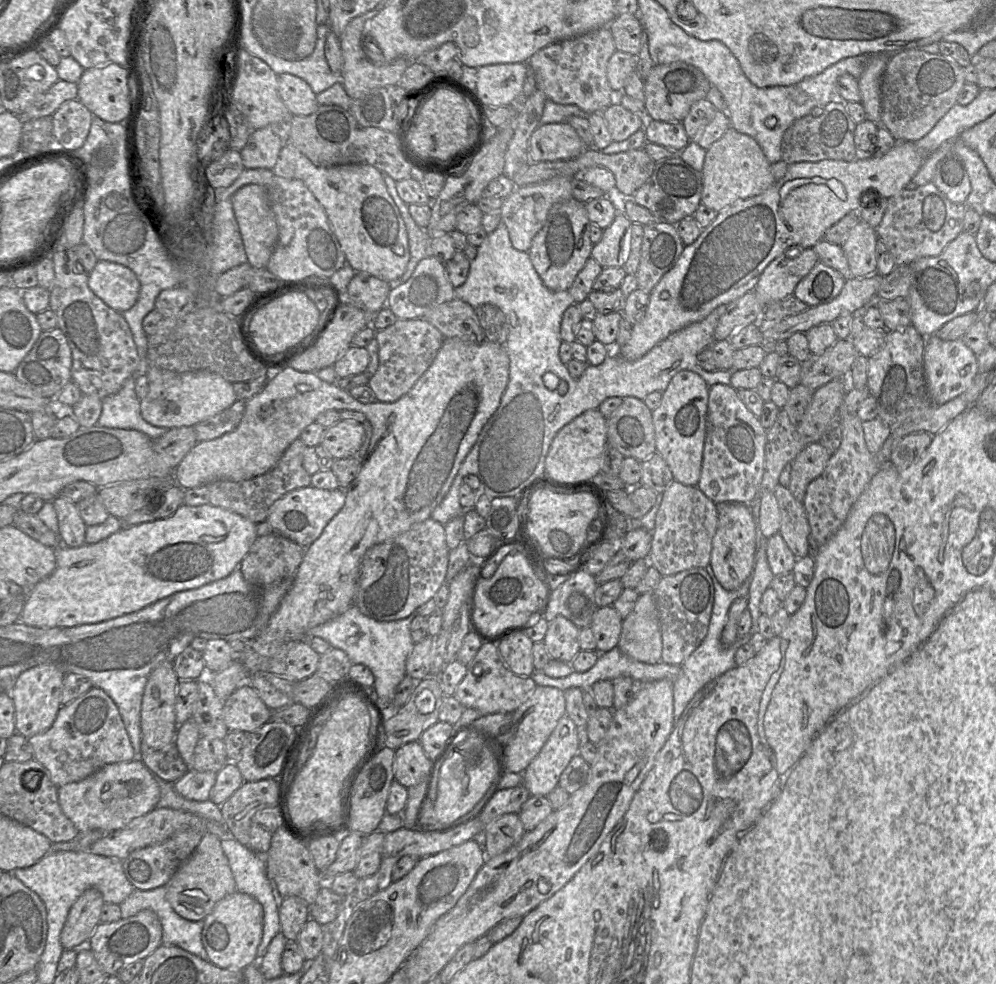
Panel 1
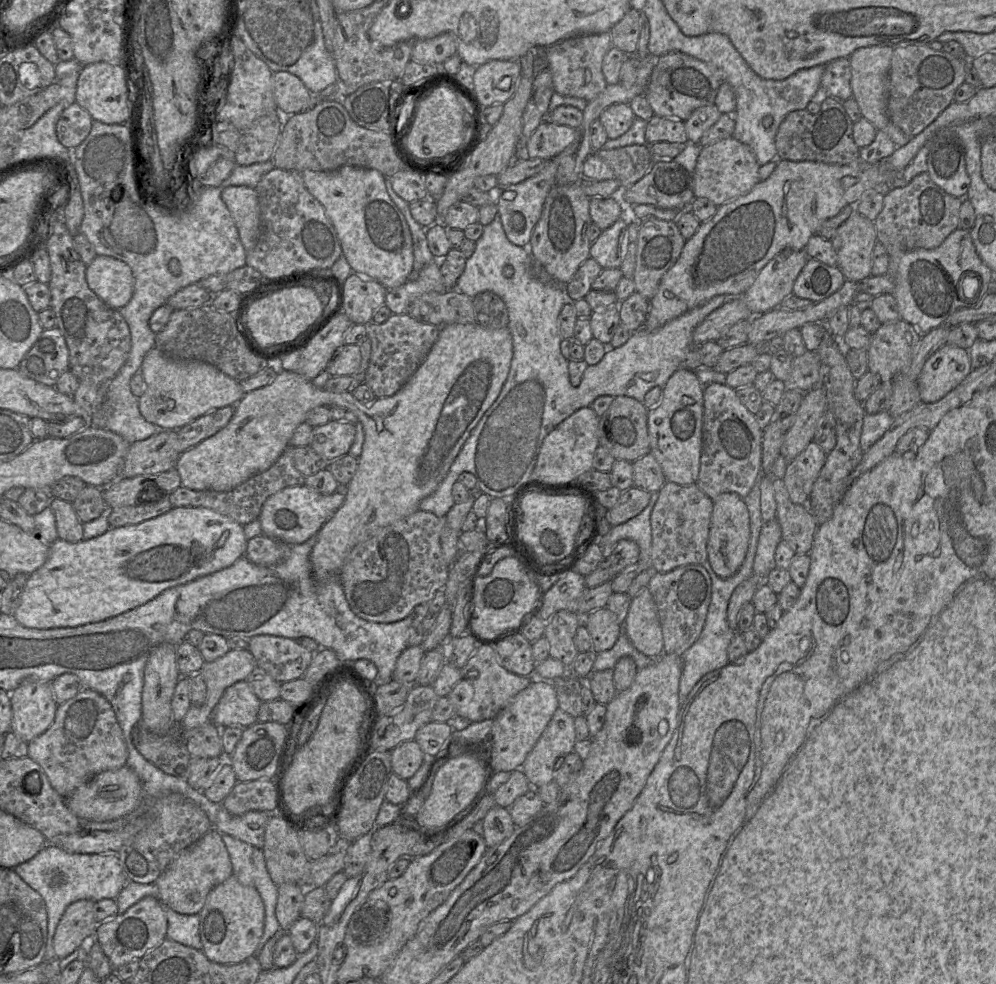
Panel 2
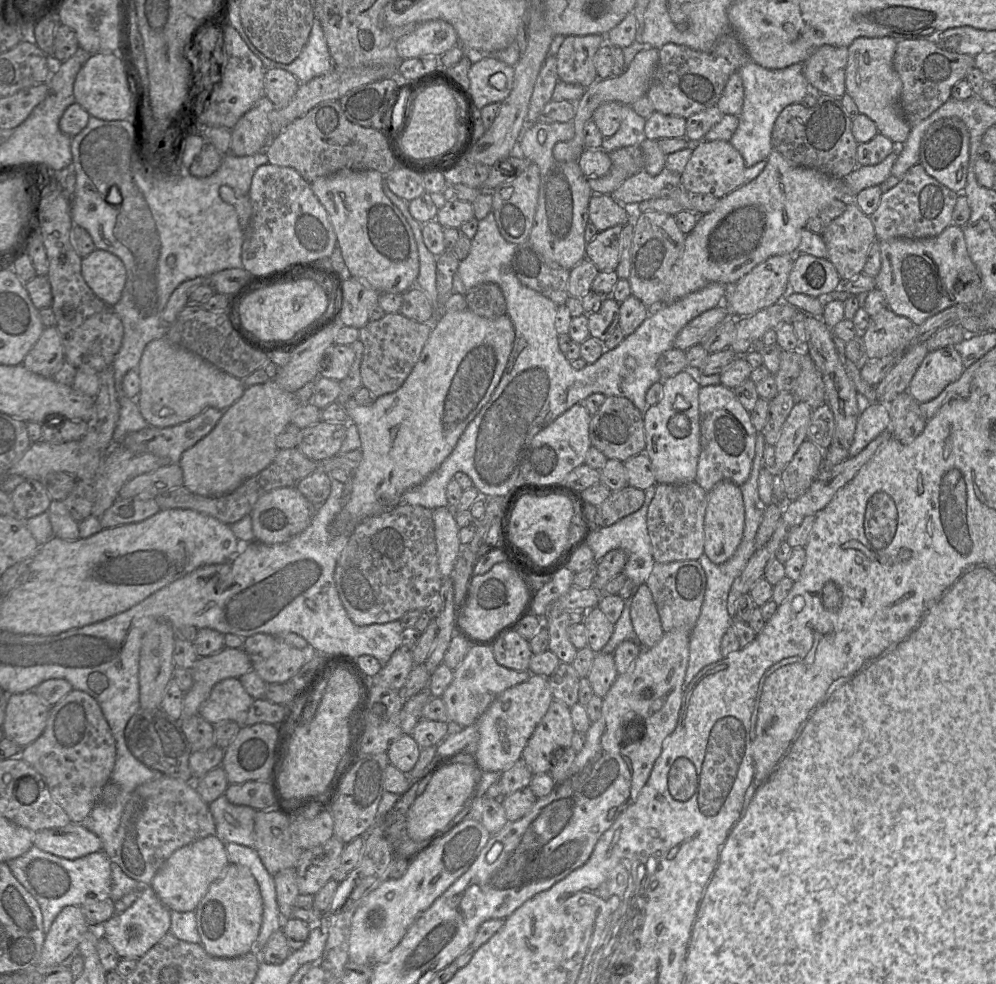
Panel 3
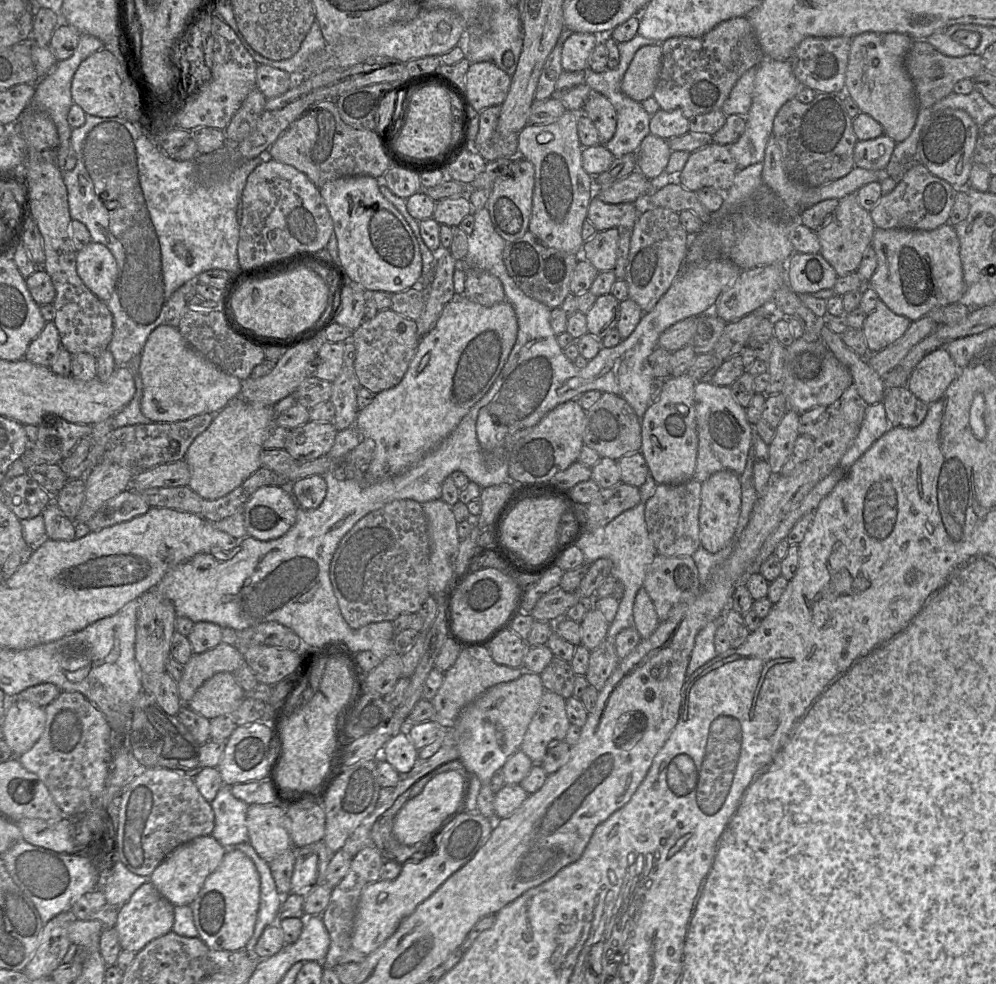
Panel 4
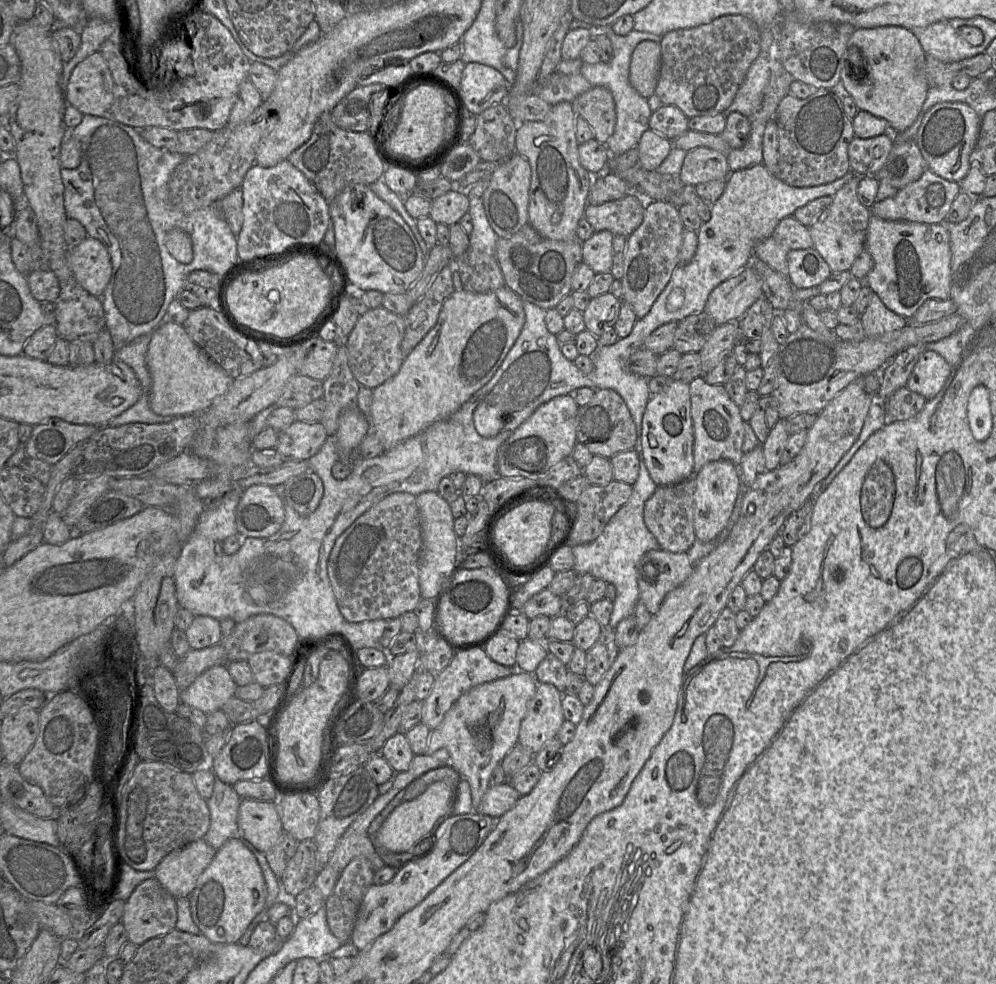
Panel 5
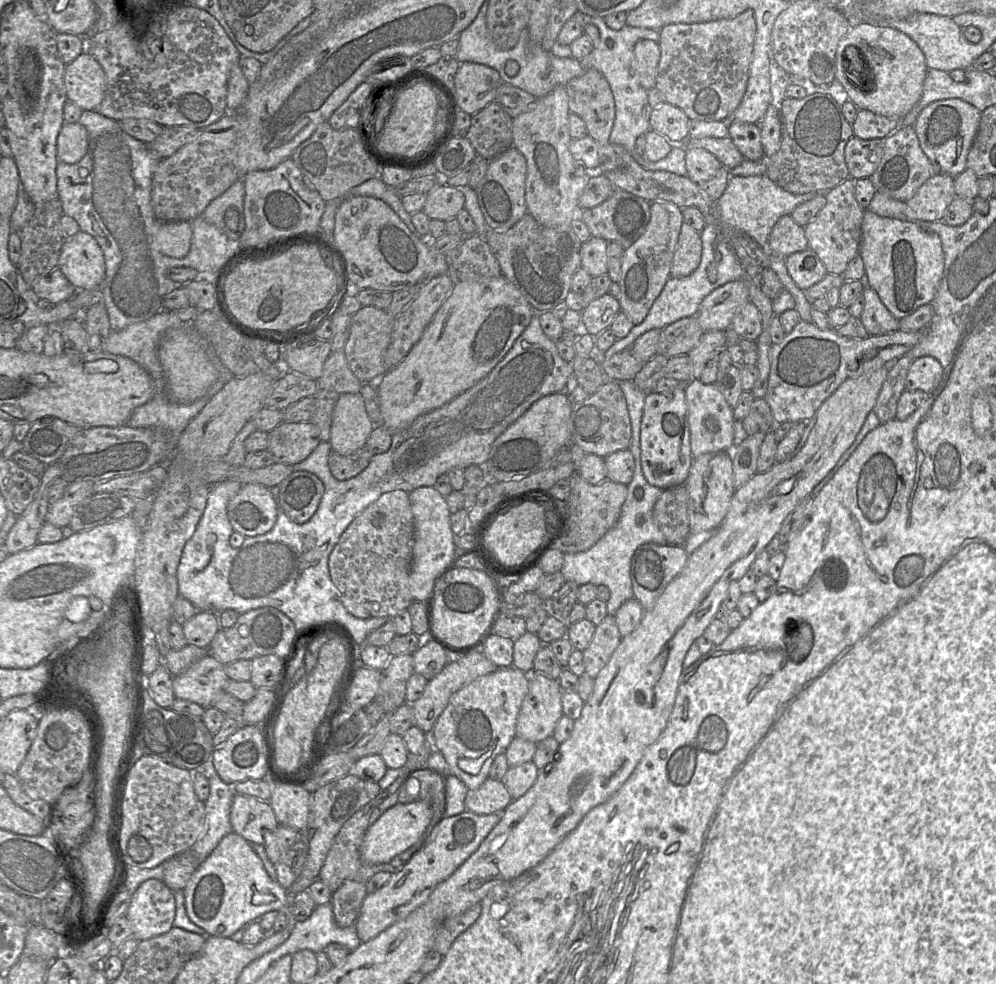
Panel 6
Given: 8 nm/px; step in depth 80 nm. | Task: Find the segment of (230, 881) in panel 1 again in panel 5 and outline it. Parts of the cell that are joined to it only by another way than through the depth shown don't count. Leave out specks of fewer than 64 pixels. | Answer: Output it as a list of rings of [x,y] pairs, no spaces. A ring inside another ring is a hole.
[[[204,839],[190,842],[166,855],[155,867],[154,878],[175,898],[188,898],[216,851]]]

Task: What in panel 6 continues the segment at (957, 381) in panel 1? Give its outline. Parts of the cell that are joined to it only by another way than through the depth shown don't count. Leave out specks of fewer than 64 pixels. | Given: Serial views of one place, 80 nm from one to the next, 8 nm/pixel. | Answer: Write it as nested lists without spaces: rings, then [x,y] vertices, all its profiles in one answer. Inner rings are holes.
[[[931,356],[919,357],[913,360],[908,370],[905,388],[931,394],[939,387],[944,375],[945,369],[937,359]]]

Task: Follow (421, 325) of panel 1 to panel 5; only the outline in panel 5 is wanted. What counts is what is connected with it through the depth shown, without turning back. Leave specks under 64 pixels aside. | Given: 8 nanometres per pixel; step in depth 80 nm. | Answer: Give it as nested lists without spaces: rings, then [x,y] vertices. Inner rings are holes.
[[[382,306],[369,309],[360,315],[353,330],[345,340],[348,350],[348,364],[360,386],[375,389],[393,377],[404,359],[401,342],[405,334],[405,318],[396,315]]]

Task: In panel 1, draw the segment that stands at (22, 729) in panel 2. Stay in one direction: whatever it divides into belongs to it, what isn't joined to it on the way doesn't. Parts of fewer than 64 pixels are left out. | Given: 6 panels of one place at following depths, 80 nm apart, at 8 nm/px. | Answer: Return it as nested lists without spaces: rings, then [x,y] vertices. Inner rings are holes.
[[[41,664],[22,672],[10,692],[15,707],[16,732],[26,738],[42,733],[54,723],[62,706],[65,674],[53,664]]]

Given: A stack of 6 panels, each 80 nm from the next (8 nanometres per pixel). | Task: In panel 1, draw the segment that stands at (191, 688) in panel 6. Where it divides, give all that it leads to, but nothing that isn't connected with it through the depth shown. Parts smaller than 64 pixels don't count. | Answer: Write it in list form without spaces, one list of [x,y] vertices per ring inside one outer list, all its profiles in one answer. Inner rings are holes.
[[[246,683],[224,701],[223,718],[229,731],[250,733],[272,719],[272,710],[256,690]]]

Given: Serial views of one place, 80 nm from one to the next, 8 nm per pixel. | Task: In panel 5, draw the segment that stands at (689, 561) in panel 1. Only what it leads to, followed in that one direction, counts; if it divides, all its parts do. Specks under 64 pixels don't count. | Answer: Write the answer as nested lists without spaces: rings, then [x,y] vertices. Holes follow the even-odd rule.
[[[688,479],[674,485],[658,486],[654,494],[646,501],[644,522],[661,549],[672,553],[687,553],[696,540],[693,526],[694,493],[695,482],[693,479]]]

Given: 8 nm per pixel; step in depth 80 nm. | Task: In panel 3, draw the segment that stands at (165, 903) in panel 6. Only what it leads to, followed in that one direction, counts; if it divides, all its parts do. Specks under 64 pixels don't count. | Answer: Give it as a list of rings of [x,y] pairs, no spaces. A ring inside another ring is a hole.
[[[147,885],[133,904],[121,913],[115,913],[101,927],[100,934],[113,946],[119,958],[139,959],[158,943],[170,929],[170,910]]]

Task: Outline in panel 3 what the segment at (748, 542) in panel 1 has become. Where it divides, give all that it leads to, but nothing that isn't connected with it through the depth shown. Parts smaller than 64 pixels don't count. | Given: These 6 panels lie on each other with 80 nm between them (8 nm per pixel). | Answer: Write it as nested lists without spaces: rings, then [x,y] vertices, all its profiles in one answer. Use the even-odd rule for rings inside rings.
[[[730,481],[718,483],[707,492],[707,507],[704,518],[704,553],[714,564],[728,561],[737,550],[744,532],[745,509],[739,486]]]

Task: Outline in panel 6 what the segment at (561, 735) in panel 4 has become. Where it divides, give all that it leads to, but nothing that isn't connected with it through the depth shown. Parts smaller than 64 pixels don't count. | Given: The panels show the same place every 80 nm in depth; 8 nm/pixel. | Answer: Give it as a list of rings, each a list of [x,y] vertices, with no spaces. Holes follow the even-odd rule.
[[[539,672],[528,674],[528,693],[522,701],[516,722],[516,737],[535,744],[551,737],[563,715],[563,690],[558,680]]]

